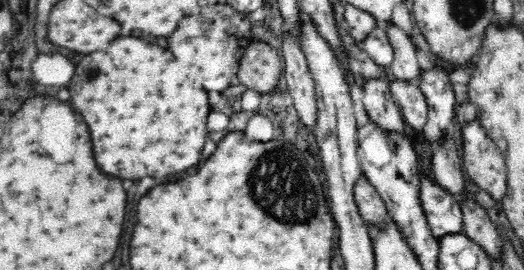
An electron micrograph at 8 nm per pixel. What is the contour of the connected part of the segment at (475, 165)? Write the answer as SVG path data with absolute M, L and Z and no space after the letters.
M478 119L462 129L463 167L466 175L496 201L503 201L507 191L504 157Z

